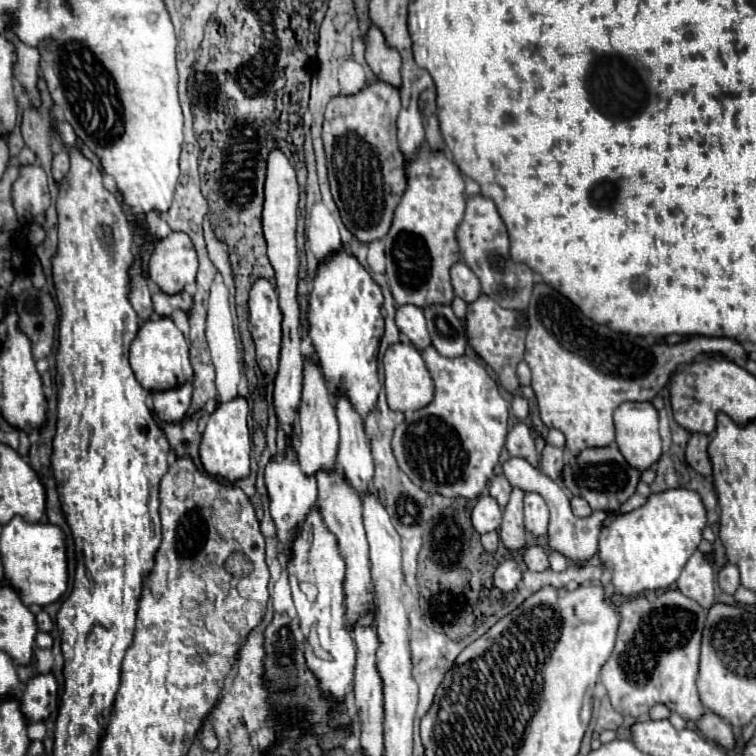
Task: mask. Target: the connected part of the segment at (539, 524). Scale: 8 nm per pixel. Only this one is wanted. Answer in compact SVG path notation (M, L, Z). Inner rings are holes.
M536 492L524 494L524 526L534 536L548 534L548 506Z

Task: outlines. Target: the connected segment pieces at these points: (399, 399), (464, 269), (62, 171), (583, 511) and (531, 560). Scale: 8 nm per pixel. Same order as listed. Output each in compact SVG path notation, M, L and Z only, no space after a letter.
M392 344L384 354L384 388L388 396L388 406L392 410L420 410L432 402L432 378L426 370L426 364L420 352L412 344Z
M456 262L452 266L452 286L454 294L462 298L466 304L474 302L480 296L480 280L464 262Z
M64 150L64 152L60 152L60 154L54 156L54 162L52 162L52 176L54 176L54 180L60 182L66 176L68 170L70 170L70 156Z
M574 496L572 500L570 500L570 504L572 504L572 512L576 514L576 516L590 516L592 514L592 508L586 504L586 500L582 500L580 496Z
M540 546L526 548L524 550L524 562L534 572L542 572L542 570L548 568L548 556L546 556L546 552Z

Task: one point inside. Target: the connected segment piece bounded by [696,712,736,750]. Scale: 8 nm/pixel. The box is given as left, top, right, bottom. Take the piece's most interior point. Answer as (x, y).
(717, 730)

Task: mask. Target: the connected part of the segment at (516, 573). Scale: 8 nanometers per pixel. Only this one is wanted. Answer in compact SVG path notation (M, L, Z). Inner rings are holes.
M504 560L494 572L494 586L500 588L502 592L512 592L516 590L520 578L522 578L522 570L518 568L516 560Z

